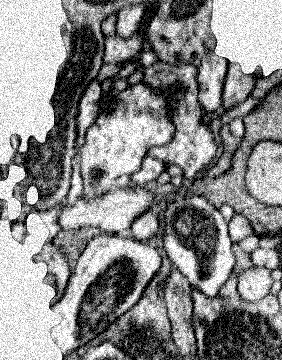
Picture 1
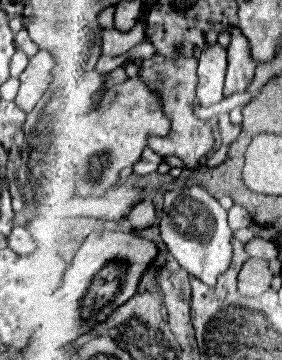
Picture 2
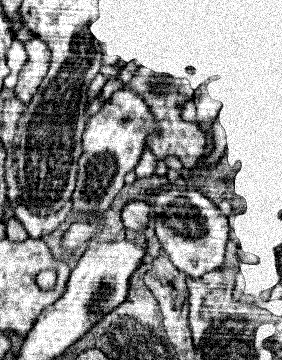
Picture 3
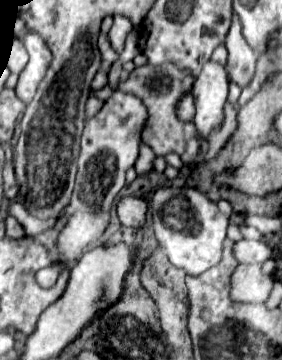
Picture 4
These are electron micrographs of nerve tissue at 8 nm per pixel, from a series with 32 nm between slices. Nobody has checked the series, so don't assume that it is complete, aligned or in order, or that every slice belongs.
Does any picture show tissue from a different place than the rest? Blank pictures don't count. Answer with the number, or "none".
none

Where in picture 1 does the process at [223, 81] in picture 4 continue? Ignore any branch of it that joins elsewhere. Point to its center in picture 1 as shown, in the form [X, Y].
[214, 69]

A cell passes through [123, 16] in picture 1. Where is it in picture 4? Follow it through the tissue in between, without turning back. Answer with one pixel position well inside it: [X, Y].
[123, 25]

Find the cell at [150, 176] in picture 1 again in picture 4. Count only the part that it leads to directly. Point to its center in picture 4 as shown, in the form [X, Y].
[144, 164]

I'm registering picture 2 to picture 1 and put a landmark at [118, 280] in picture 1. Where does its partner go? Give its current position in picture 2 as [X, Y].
[118, 273]

